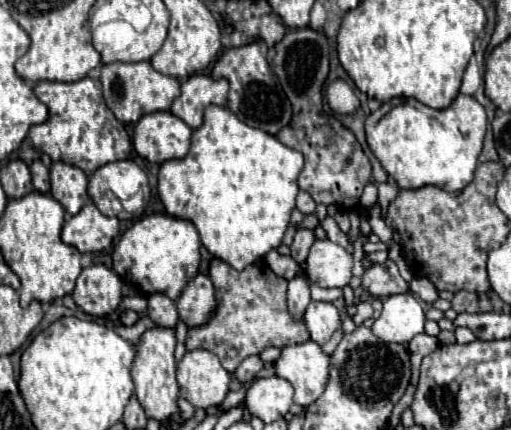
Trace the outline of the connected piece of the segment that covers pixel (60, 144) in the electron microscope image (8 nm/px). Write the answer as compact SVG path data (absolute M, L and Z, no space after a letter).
M81 79L75 83L39 81L35 85L35 95L49 109L49 119L41 125L31 127L29 137L37 151L51 157L51 161L61 161L79 167L87 175L105 163L127 159L131 151L131 139L101 97L101 83L97 79Z

